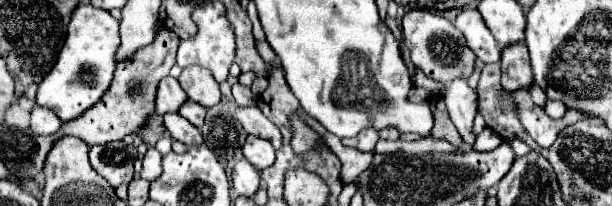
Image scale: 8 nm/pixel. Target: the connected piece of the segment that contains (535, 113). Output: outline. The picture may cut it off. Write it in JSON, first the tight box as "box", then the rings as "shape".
{"box":[513,90,583,148],"shape":[[[517,90],[513,94],[519,118],[525,126],[525,130],[531,134],[532,139],[541,147],[548,148],[559,136],[559,132],[569,126],[571,122],[577,122],[583,114],[575,114],[575,110],[567,110],[561,120],[549,118],[537,104],[533,104],[527,90]]]}

